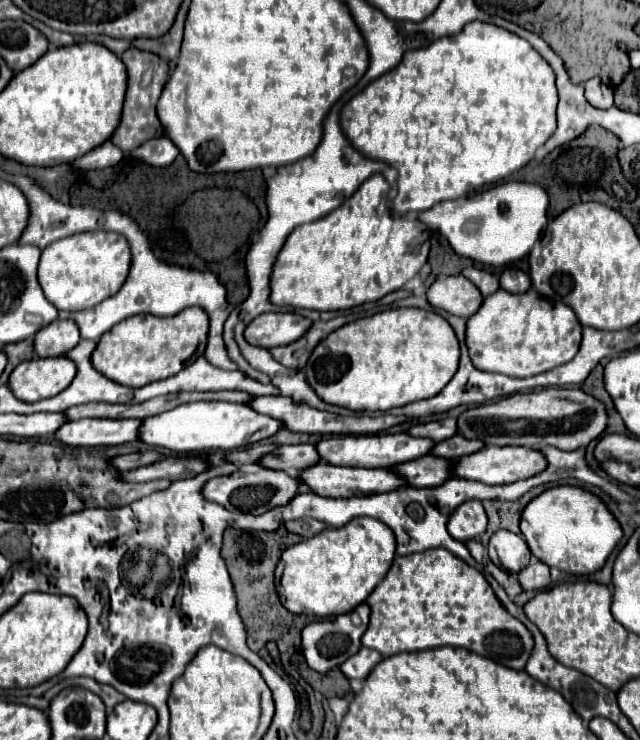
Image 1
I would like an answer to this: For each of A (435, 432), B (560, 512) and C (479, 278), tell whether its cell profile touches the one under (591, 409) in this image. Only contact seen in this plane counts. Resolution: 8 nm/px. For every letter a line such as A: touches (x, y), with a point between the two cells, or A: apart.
A: touches (458, 425)
B: apart
C: apart

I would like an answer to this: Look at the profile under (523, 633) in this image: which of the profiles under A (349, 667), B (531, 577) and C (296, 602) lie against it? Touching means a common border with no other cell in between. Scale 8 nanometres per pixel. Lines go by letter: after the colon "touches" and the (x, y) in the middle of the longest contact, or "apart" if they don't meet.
A: touches (374, 649)
B: apart
C: touches (381, 580)

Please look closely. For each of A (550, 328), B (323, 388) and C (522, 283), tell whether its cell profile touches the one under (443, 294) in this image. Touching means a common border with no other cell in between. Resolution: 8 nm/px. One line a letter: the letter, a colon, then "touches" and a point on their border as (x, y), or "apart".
A: touches (478, 309)
B: touches (436, 309)
C: apart

